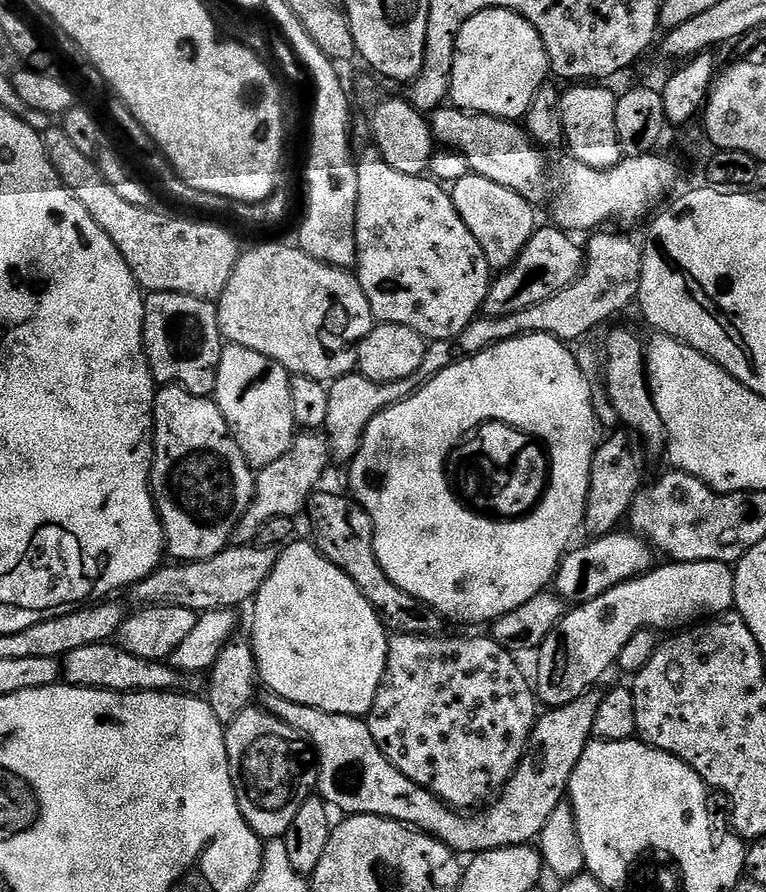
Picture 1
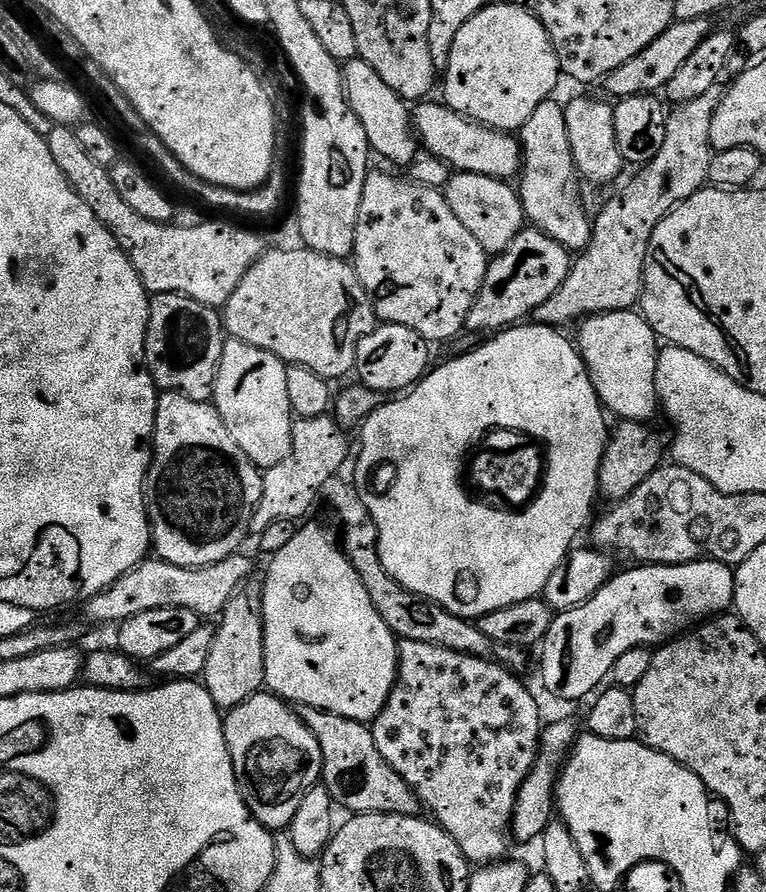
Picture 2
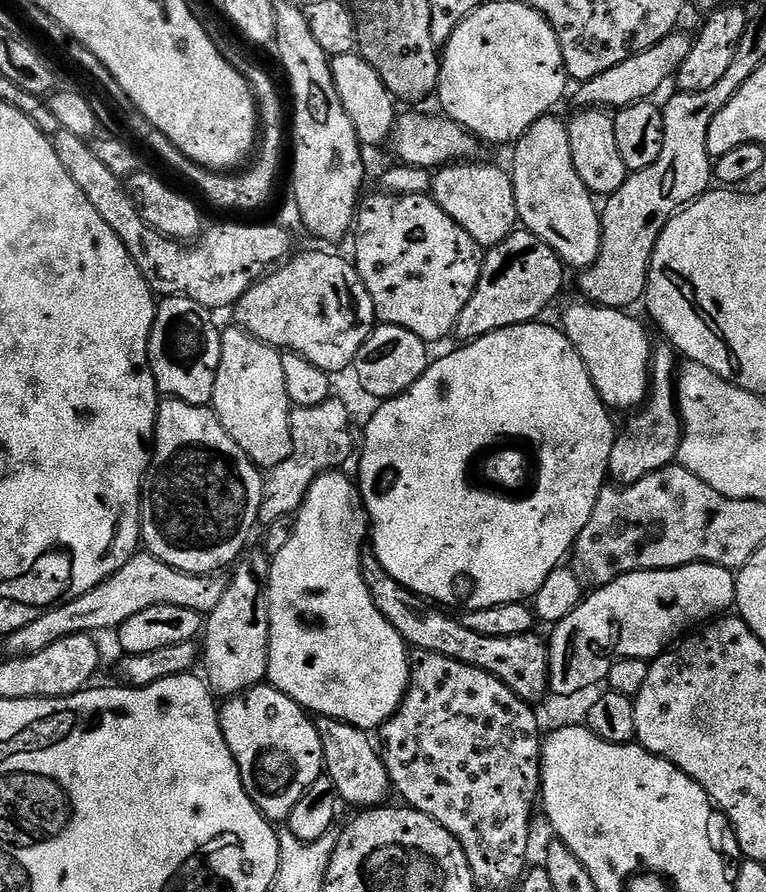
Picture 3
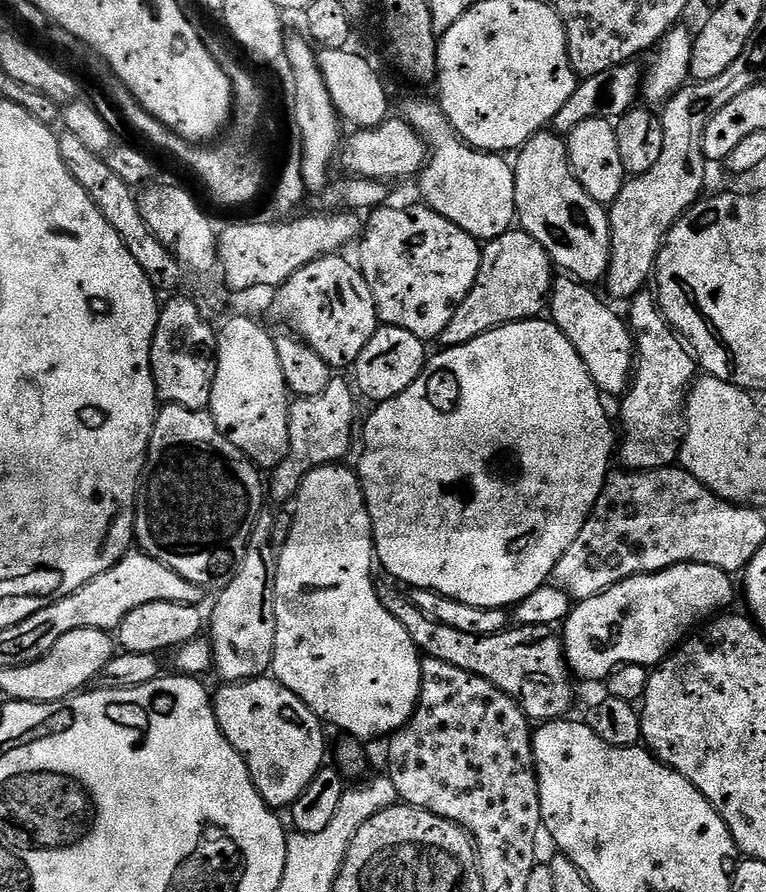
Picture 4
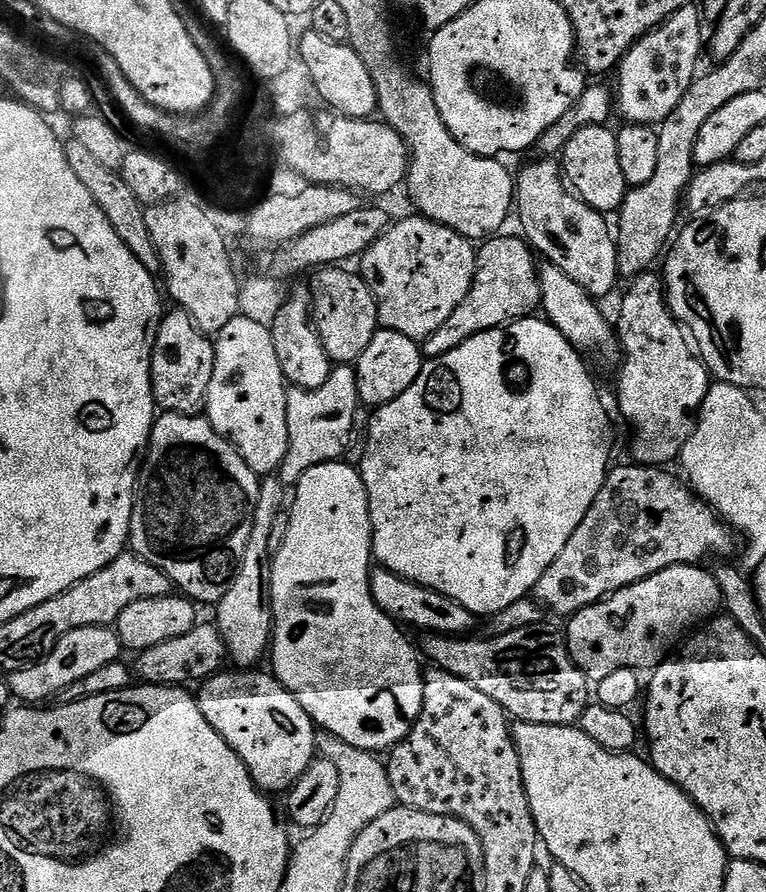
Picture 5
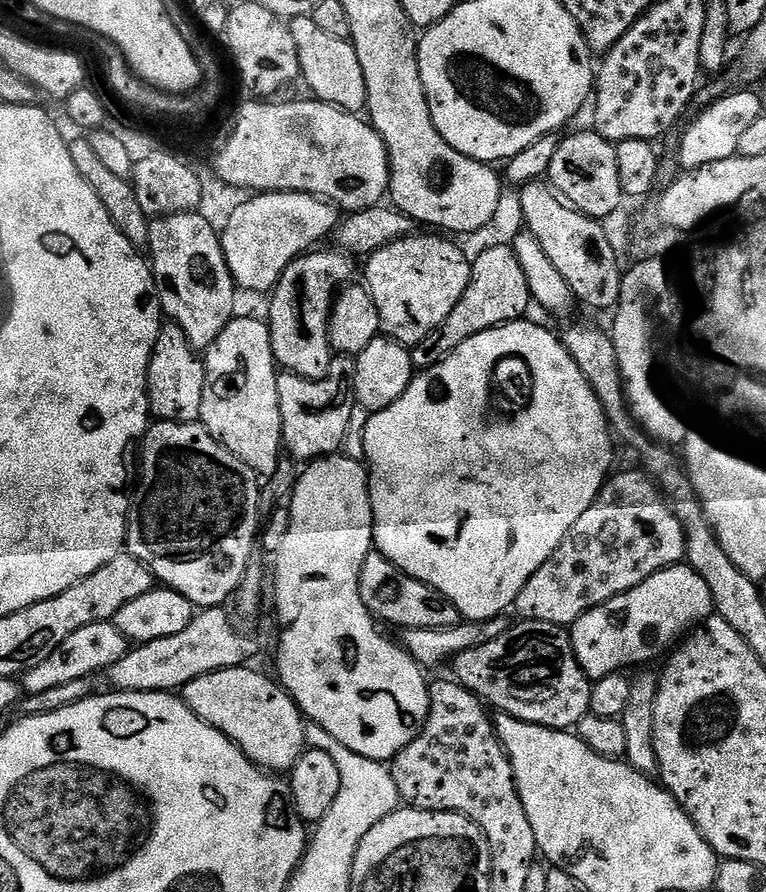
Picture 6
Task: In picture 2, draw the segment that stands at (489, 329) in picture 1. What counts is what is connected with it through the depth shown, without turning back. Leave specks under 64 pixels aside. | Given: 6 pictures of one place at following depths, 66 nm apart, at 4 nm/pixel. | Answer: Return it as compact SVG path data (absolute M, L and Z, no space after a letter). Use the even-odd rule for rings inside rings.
M713 90L702 94L702 98L694 98L686 103L673 107L668 114L666 122L666 142L662 150L658 150L658 158L654 158L649 164L643 165L641 176L636 176L621 192L616 192L604 204L600 213L595 213L592 226L592 241L584 247L572 261L572 268L568 272L566 282L555 294L542 306L533 310L531 319L538 324L544 324L548 328L563 329L563 324L575 325L590 316L606 314L607 312L626 312L635 309L640 303L640 295L644 292L644 267L646 266L646 254L648 243L658 230L658 222L666 218L674 209L686 202L693 194L700 191L708 184L710 174L710 162L714 155L714 149L710 142L710 126L714 122L714 114L720 105L721 93Z

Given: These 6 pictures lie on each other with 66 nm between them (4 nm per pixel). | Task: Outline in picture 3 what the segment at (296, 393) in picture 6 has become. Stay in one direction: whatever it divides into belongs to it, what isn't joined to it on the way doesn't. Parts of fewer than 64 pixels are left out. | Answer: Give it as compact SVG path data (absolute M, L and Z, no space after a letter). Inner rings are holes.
M339 398L322 402L322 406L293 407L288 417L292 428L292 453L286 462L274 466L264 481L264 497L259 523L267 526L278 518L295 517L310 486L325 472L343 469L352 456L352 432L348 429L348 408Z

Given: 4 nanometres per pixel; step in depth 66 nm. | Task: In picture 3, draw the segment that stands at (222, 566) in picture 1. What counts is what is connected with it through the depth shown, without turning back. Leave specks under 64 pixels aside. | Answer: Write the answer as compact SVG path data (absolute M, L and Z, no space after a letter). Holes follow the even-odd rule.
M140 550L130 558L130 562L126 562L126 566L122 566L122 570L110 574L110 578L106 578L98 586L94 586L94 590L86 590L86 594L82 594L78 598L65 600L57 604L56 607L39 613L34 622L30 622L19 628L17 632L8 635L3 641L4 648L8 651L5 653L9 657L29 656L46 650L46 646L50 646L67 636L97 634L96 632L104 632L107 628L118 630L126 621L134 618L134 614L142 614L142 610L150 610L150 606L186 606L186 610L209 614L221 601L225 587L226 580L223 575L195 576L189 572L178 570L174 566L166 566L166 562L154 558L147 550Z

